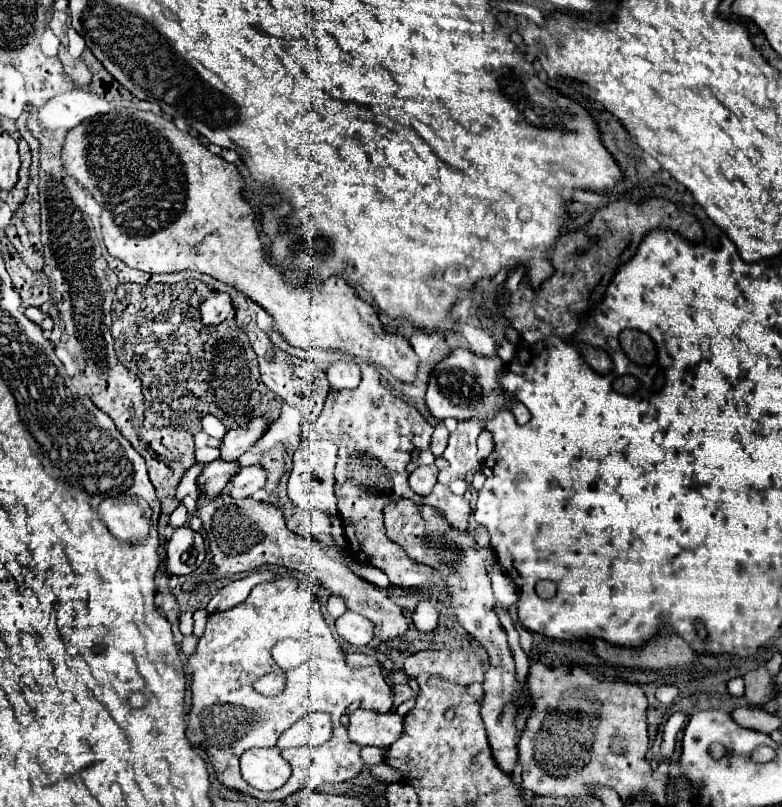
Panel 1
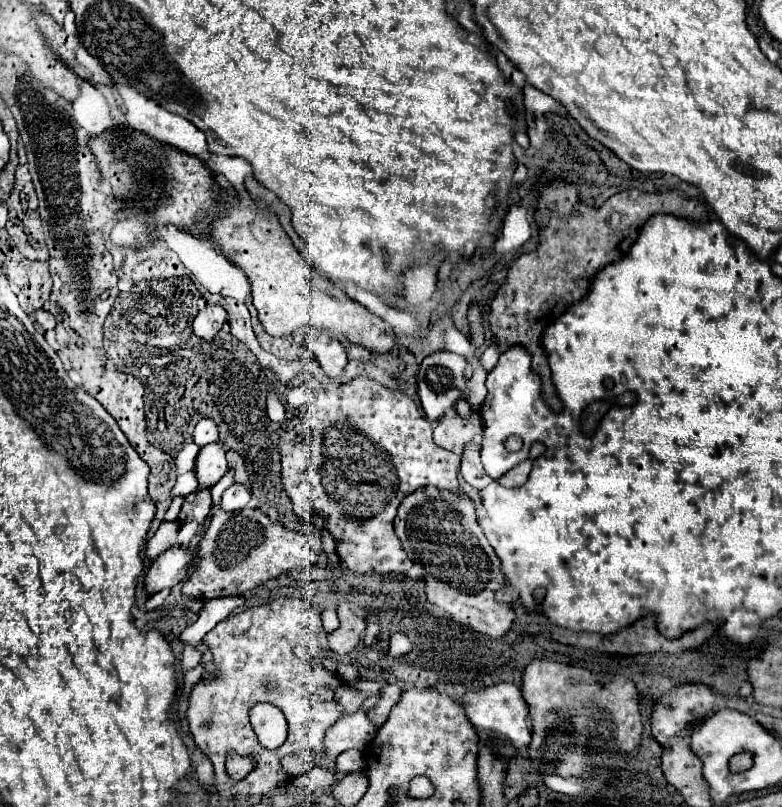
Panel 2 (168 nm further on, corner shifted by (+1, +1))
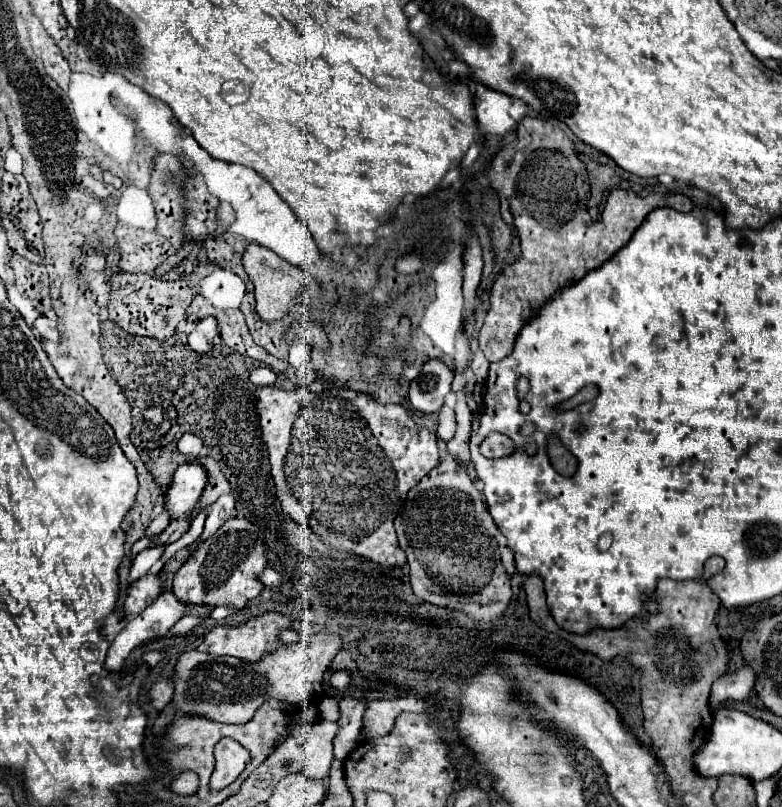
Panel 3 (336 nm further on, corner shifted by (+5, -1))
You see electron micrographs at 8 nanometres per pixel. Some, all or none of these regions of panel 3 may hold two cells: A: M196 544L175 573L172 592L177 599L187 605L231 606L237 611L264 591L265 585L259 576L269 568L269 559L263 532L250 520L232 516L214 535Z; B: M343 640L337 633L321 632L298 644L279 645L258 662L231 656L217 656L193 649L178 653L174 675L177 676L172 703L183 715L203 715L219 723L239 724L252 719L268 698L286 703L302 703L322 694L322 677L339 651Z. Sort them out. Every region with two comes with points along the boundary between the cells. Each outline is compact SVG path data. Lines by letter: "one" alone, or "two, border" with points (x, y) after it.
A: one
B: one

